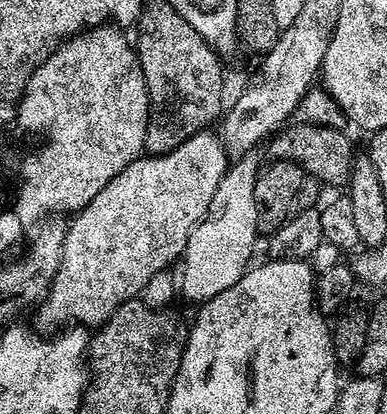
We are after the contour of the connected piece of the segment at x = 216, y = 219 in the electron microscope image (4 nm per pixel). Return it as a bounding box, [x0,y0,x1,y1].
[180,147,266,304]

